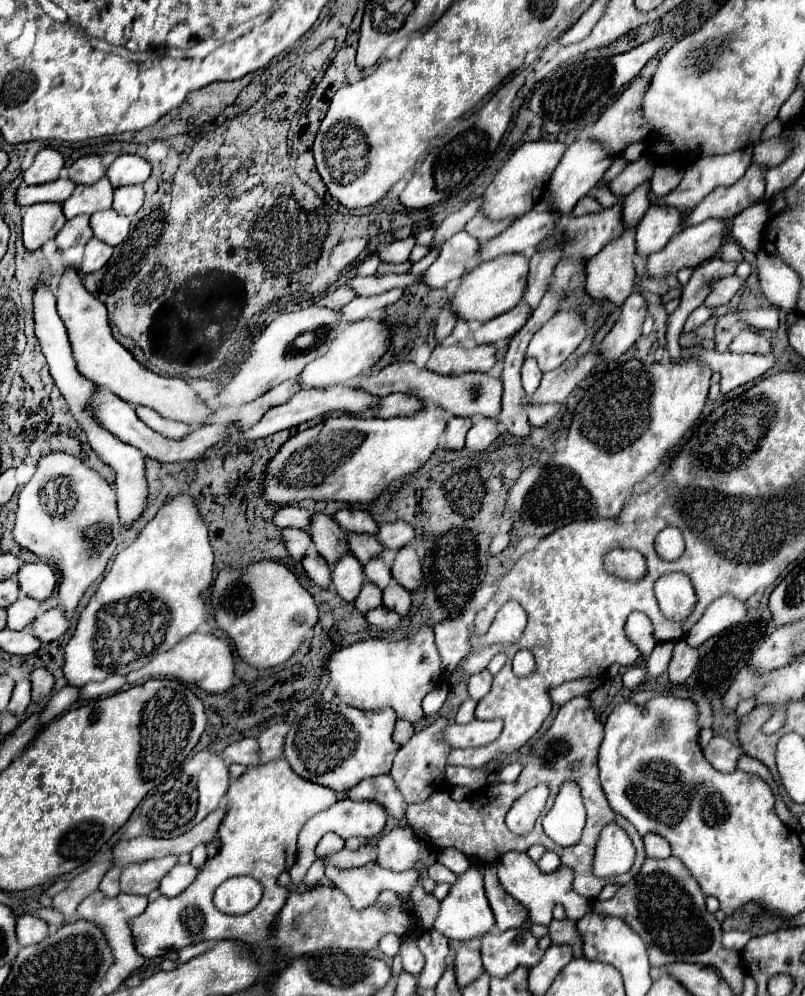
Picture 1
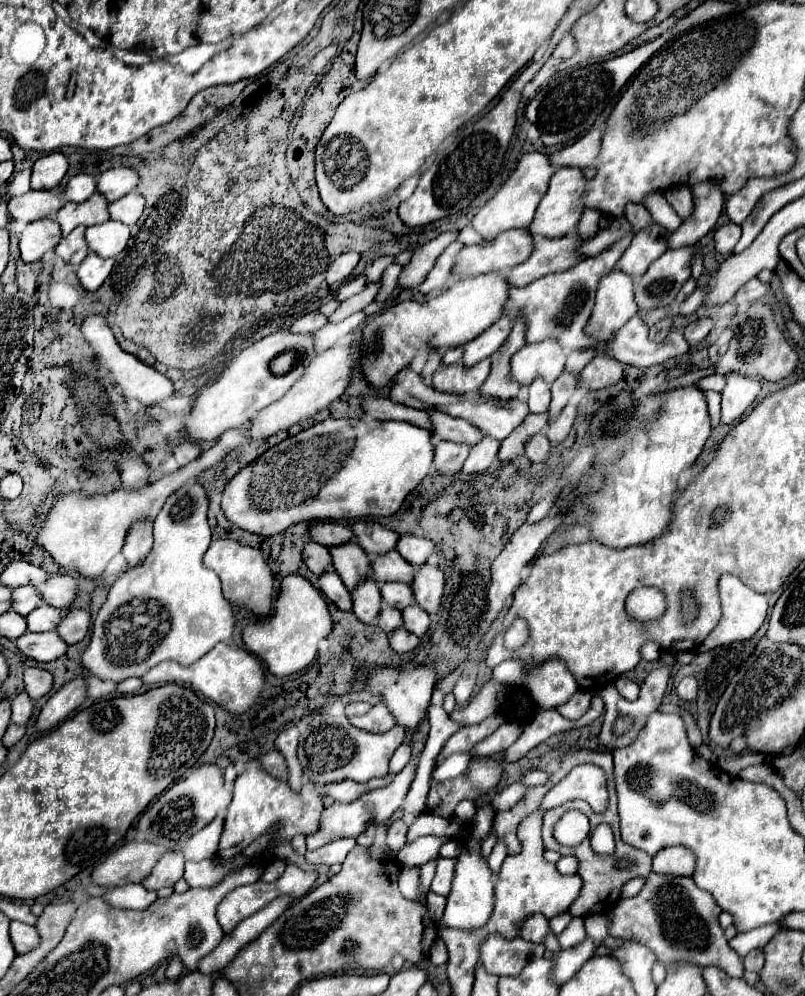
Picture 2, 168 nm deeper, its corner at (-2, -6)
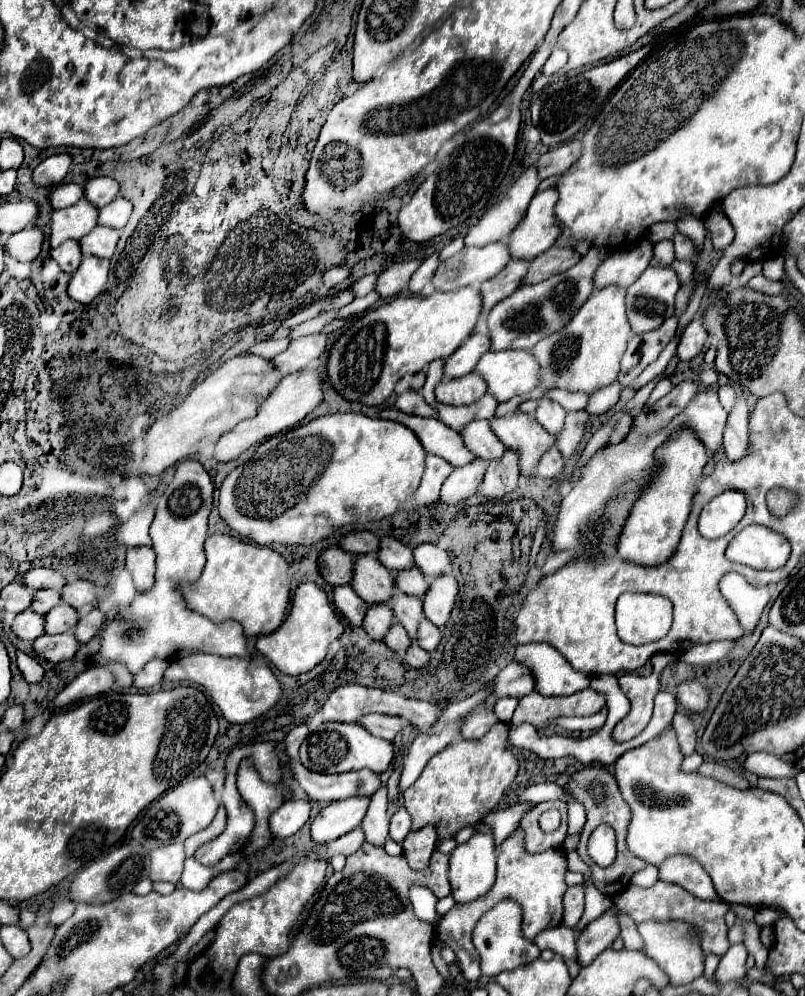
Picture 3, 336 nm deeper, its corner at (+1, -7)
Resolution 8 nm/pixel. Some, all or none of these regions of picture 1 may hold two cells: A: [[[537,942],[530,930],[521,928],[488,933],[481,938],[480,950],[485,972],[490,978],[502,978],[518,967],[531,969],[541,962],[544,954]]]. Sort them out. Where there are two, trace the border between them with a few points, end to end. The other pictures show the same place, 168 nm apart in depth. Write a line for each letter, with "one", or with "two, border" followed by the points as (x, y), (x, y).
A: one

